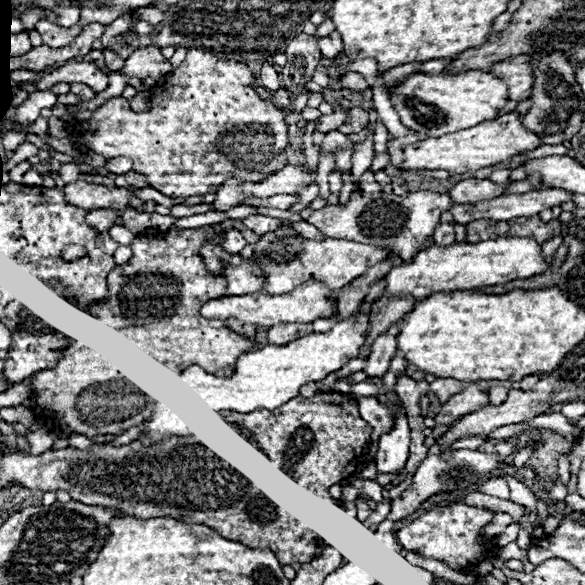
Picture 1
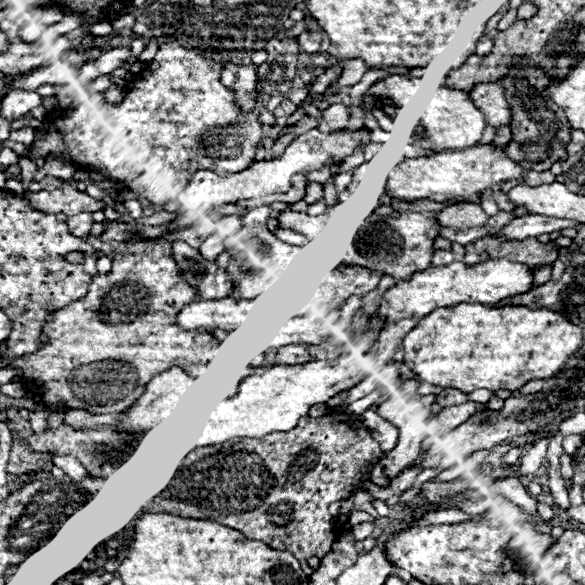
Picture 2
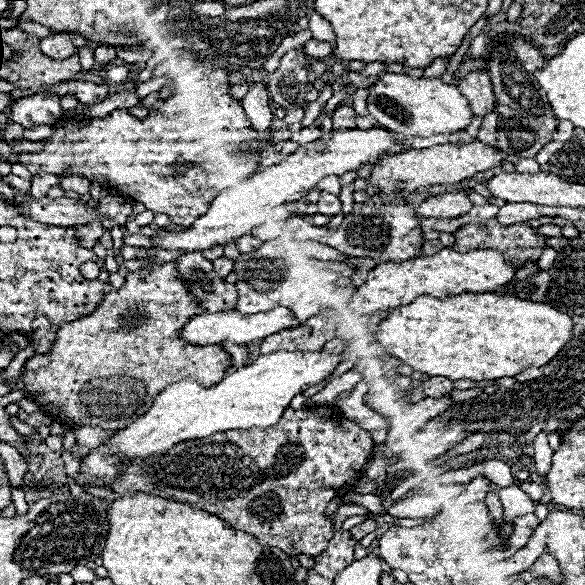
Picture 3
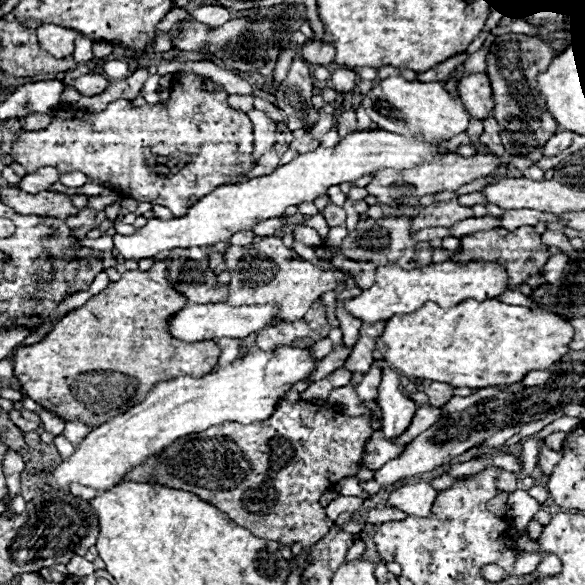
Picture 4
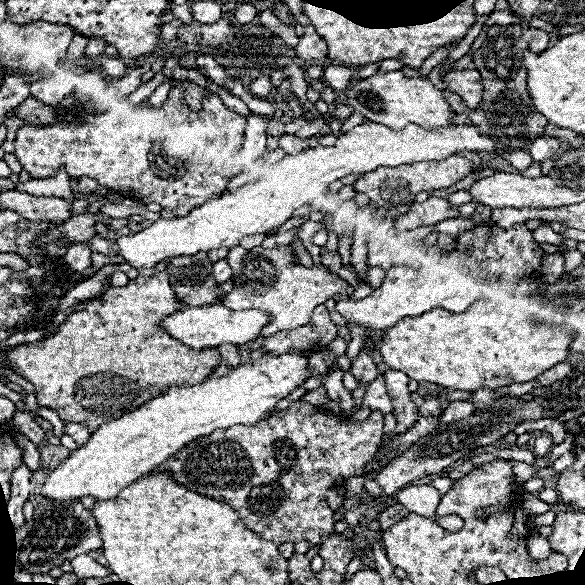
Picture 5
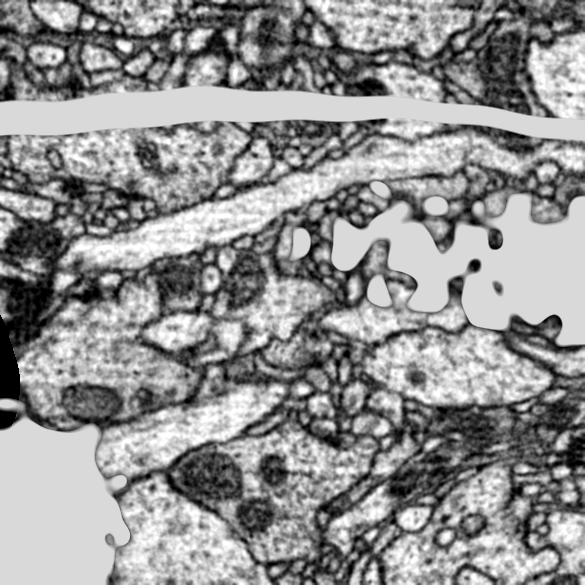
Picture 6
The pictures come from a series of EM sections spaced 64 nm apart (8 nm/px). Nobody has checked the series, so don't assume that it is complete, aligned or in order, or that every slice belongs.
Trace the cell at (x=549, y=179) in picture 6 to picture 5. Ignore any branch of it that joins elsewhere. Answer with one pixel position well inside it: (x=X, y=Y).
(x=543, y=150)

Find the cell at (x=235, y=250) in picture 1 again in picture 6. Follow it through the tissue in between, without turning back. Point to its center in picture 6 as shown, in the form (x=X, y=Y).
(x=212, y=279)

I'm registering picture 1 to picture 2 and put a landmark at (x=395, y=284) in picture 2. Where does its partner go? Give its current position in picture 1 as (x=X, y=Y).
(x=395, y=263)

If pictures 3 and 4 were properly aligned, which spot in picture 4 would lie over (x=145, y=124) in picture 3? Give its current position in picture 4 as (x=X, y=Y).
(x=141, y=118)

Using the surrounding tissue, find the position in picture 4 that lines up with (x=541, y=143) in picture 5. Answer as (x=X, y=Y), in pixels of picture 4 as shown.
(x=548, y=146)

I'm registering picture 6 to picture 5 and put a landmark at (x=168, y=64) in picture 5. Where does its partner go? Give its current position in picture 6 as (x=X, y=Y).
(x=176, y=43)

